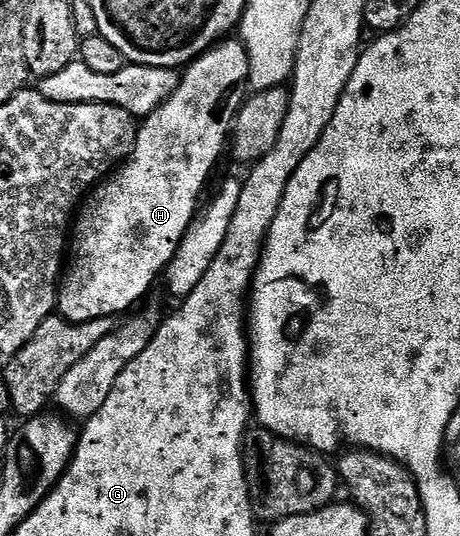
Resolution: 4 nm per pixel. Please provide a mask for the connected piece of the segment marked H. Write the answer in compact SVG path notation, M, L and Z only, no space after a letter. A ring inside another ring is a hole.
M226 37L184 67L175 92L155 112L145 115L129 157L84 199L76 215L71 230L71 261L57 296L60 317L68 322L86 322L124 315L152 288L153 281L164 275L195 221L197 201L205 190L209 173L216 168L221 153L226 153L235 111L246 97L248 80L249 57L244 42Z

